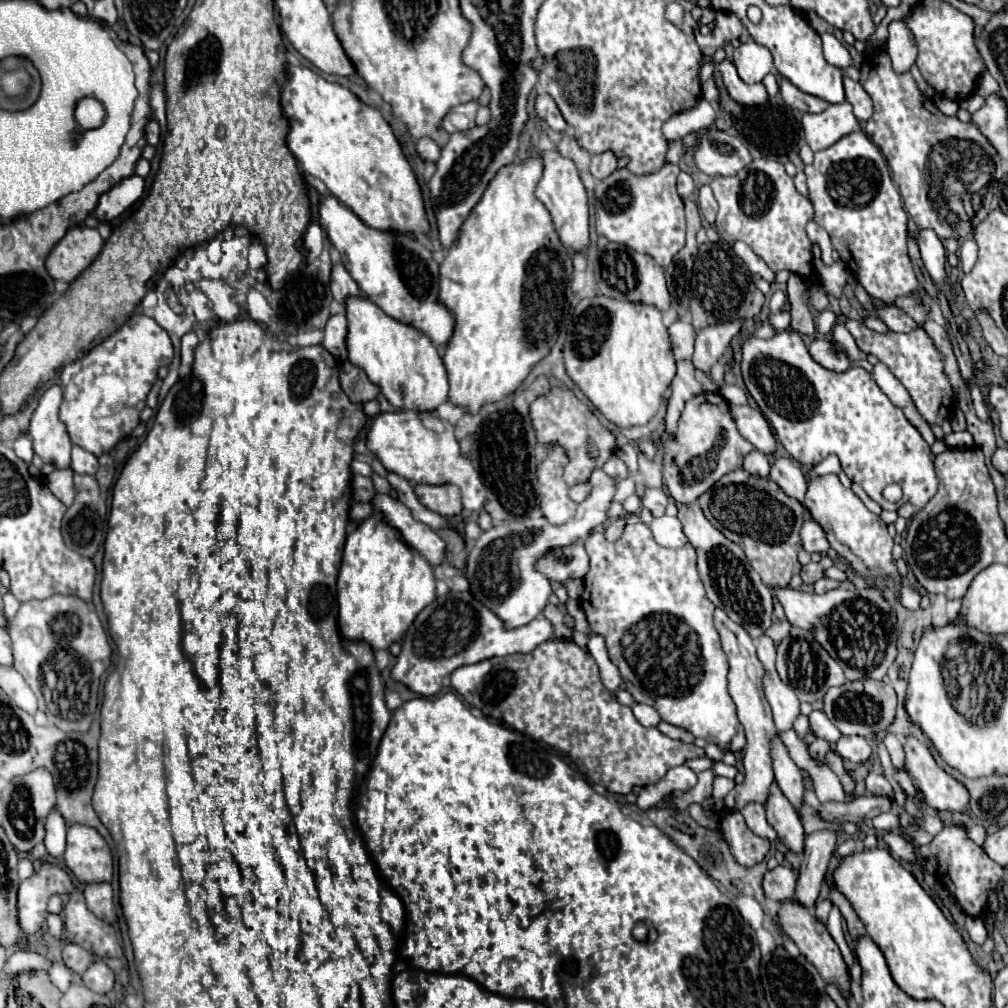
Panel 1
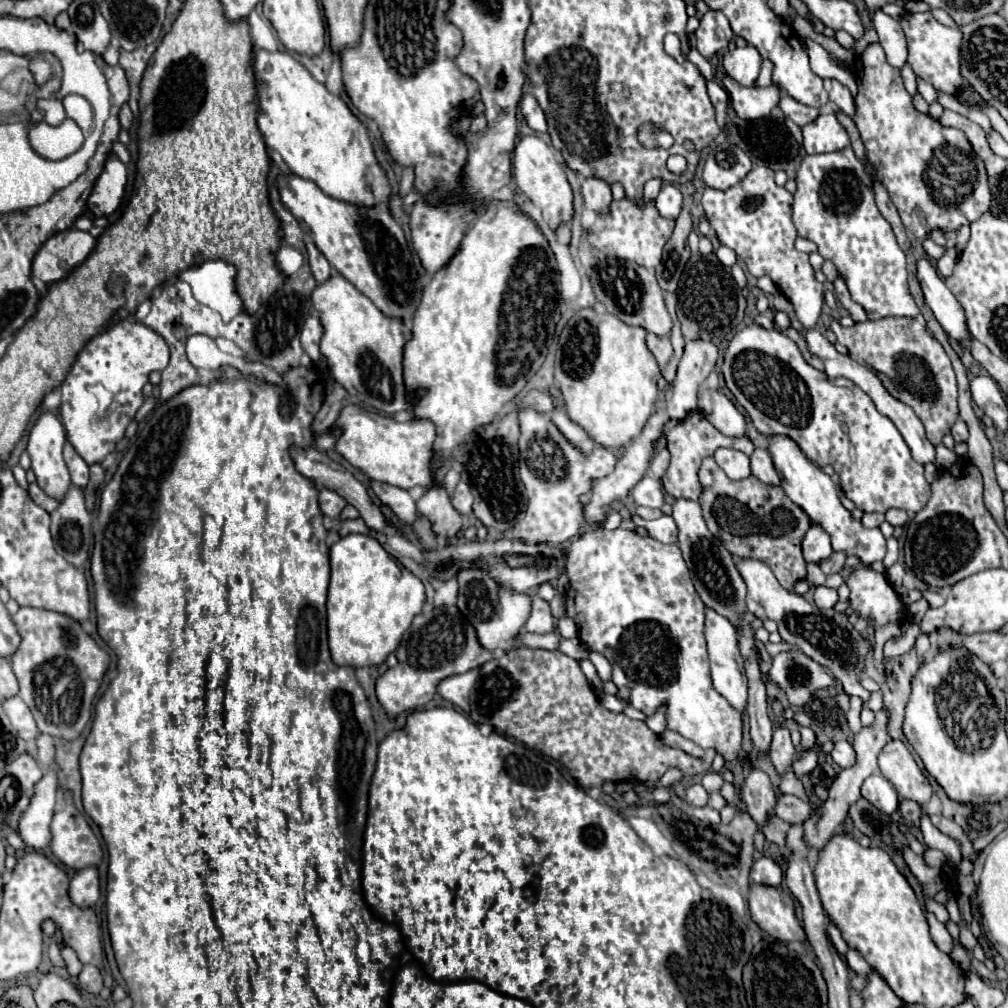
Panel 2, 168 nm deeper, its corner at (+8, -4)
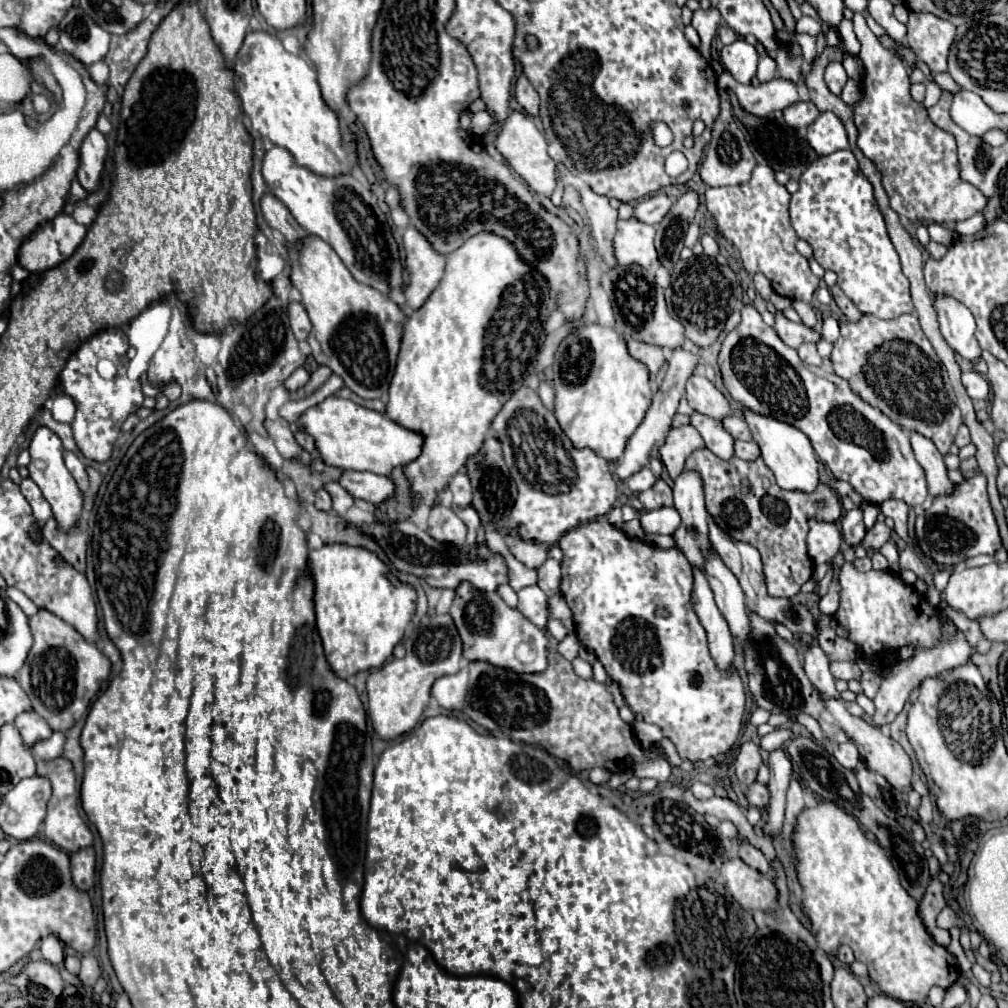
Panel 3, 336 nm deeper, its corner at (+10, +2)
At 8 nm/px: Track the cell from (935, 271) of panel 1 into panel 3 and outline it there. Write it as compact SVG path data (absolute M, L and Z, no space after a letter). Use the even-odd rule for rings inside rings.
M936 295L932 301L946 343L964 359L976 361L982 349L974 337L976 323L970 309L950 295Z

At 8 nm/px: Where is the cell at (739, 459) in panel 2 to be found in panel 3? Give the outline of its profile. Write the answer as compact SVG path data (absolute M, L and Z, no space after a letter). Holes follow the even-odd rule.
M692 413L690 423L700 431L700 435L706 441L706 447L720 459L730 461L734 457L734 439L728 431L724 431L722 423L716 419L710 419L702 413Z

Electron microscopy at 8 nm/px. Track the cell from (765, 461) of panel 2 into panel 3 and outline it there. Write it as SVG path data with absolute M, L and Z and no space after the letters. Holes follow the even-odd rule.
M736 441L734 449L736 449L734 455L744 461L756 461L760 457L760 449L754 441Z

